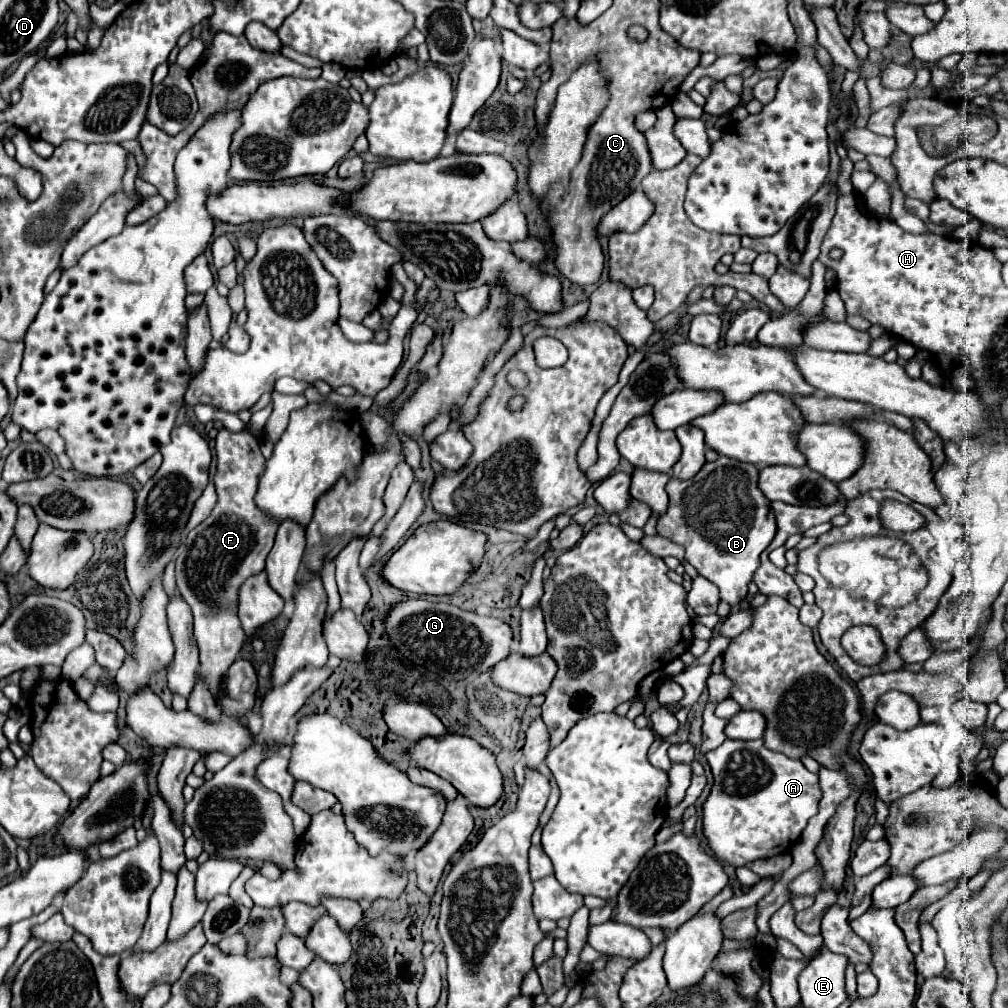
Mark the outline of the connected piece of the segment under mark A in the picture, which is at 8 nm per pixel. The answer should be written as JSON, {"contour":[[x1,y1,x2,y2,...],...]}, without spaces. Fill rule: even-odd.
{"contour":[[725,739,705,757,715,783,703,805,703,835,713,853,735,867,789,853,807,821,817,815,821,801,817,773,807,771,799,759,767,749,763,739]]}

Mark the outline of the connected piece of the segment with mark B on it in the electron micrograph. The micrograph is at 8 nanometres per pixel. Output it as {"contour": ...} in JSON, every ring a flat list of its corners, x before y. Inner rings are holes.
{"contour":[[719,457,713,463,705,463,701,471,689,481,671,479,667,483,669,509,657,521,657,533,673,543,683,545,685,559,697,569,699,575,707,577,719,587,721,599,731,607,739,605,747,597,747,587,761,565,761,553,769,547,769,543,775,537,775,517,769,507,769,501,757,487,757,473,757,467,751,463]]}

